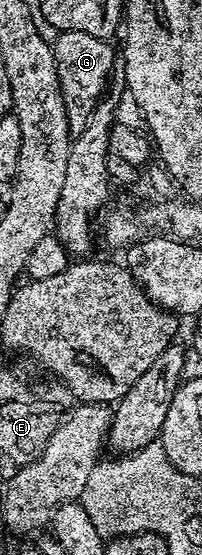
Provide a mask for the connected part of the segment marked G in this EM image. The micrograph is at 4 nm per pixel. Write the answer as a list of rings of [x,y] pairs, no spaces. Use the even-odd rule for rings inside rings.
[[[61,32],[51,41],[54,62],[58,70],[58,82],[66,106],[69,133],[75,134],[86,130],[86,122],[96,104],[104,95],[110,81],[112,70],[118,64],[118,52],[109,41],[93,38],[91,34],[81,32]]]

